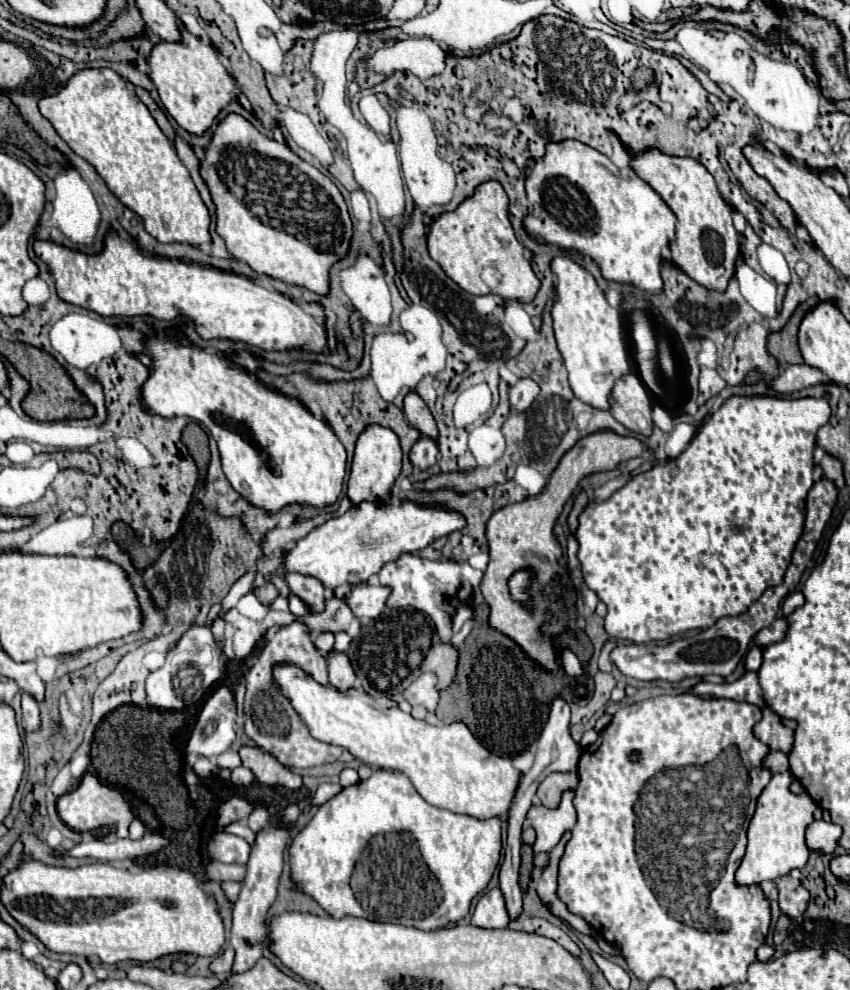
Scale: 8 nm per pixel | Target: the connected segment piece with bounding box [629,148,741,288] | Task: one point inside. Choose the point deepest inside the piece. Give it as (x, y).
(706, 245)

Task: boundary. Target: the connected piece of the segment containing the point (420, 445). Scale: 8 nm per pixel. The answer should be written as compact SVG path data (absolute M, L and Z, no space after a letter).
M419 436L409 454L413 466L421 470L435 464L435 456L437 456L437 440L431 436Z

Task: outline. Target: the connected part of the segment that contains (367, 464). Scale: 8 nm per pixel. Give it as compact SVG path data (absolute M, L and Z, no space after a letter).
M369 424L357 438L355 454L351 462L351 474L347 482L347 496L353 504L363 500L385 500L395 478L401 472L401 444L399 436L381 424Z

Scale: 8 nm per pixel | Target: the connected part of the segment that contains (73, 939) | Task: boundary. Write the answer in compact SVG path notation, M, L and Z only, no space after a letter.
M25 862L3 878L1 900L11 916L29 928L49 950L79 954L85 958L97 956L105 964L115 964L121 960L149 962L175 952L215 956L225 942L223 920L217 914L215 902L207 898L199 882L181 868L155 866L133 874L101 862L85 864L75 870Z

